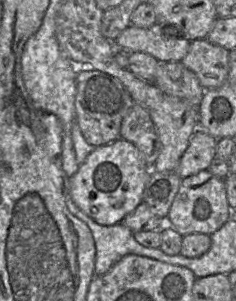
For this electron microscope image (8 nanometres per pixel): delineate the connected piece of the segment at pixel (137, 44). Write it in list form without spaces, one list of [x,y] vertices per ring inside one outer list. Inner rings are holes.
[[[155,23],[149,28],[126,27],[113,42],[119,51],[143,52],[157,61],[180,62],[188,53],[190,41],[178,37],[178,30],[168,27],[172,36],[166,36],[164,25]]]

